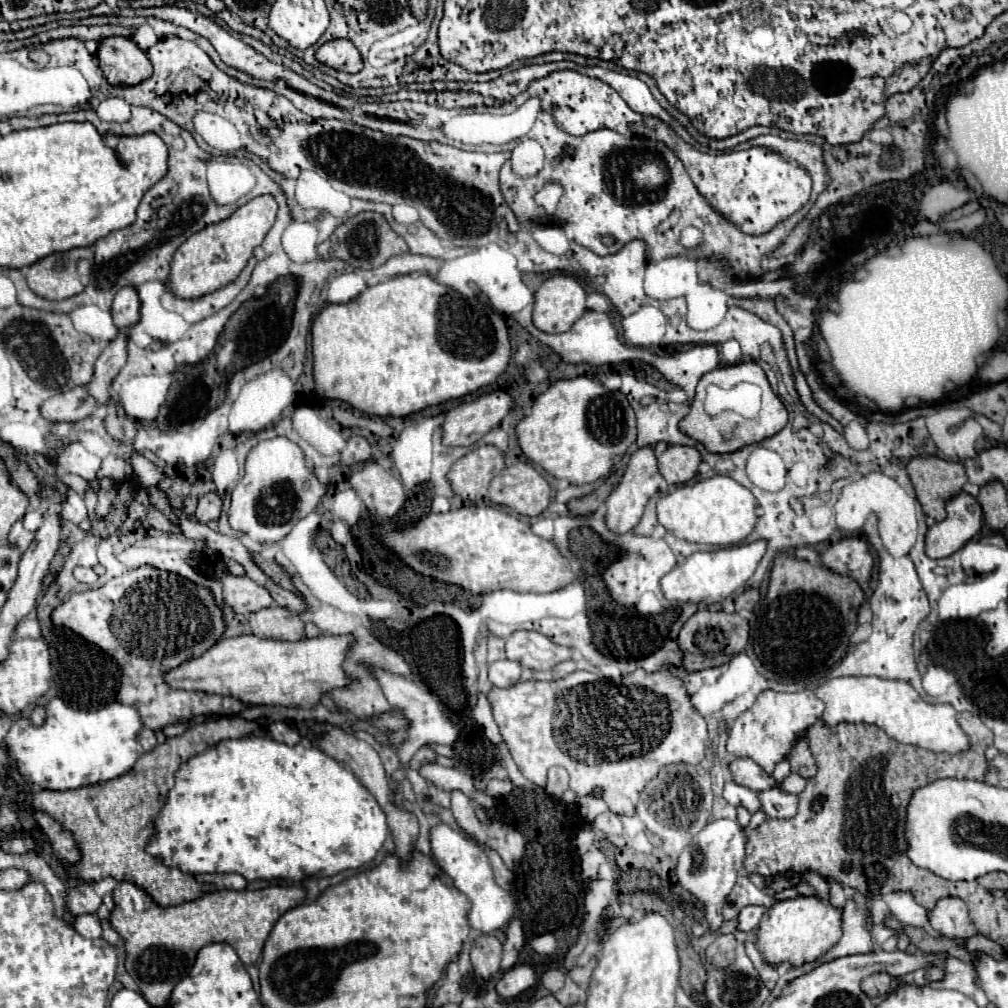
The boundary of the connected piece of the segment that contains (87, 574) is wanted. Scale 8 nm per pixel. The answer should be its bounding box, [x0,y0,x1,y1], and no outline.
[73,566,97,584]

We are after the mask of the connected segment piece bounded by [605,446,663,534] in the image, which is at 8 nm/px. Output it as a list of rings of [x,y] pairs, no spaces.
[[[643,446],[643,450],[633,452],[619,486],[607,498],[607,514],[605,514],[607,526],[617,534],[631,532],[637,526],[637,522],[641,520],[641,514],[643,514],[643,508],[645,508],[647,500],[659,490],[661,482],[663,482],[663,476],[659,474],[655,448],[653,446]]]

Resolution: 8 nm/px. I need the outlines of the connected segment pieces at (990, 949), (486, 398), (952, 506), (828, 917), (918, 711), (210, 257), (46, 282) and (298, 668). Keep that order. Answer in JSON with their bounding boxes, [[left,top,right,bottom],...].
[[965,934,1005,958],[443,392,513,446],[925,492,983,558],[757,896,841,966],[815,676,969,752],[171,194,277,298],[27,248,91,300],[167,634,353,708]]

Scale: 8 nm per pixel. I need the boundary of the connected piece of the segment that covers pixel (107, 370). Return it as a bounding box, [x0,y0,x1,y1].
[89,328,129,404]

